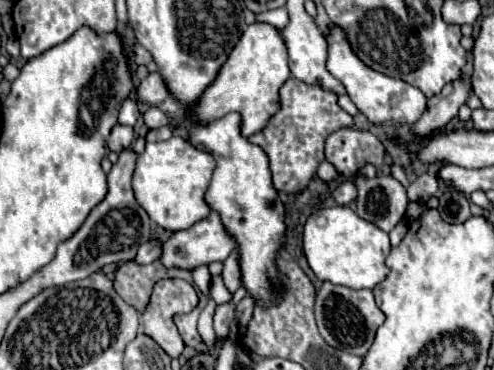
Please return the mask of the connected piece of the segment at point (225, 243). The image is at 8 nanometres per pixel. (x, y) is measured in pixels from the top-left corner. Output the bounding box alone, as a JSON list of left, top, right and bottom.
[159,211,235,271]

